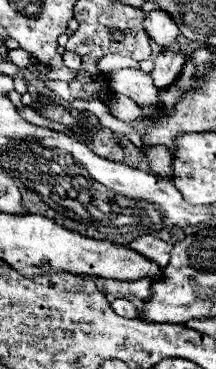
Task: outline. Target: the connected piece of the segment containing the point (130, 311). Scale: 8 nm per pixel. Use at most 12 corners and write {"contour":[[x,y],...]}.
{"contour":[[126,298],[112,302],[112,310],[124,318],[136,318],[138,310]]}

